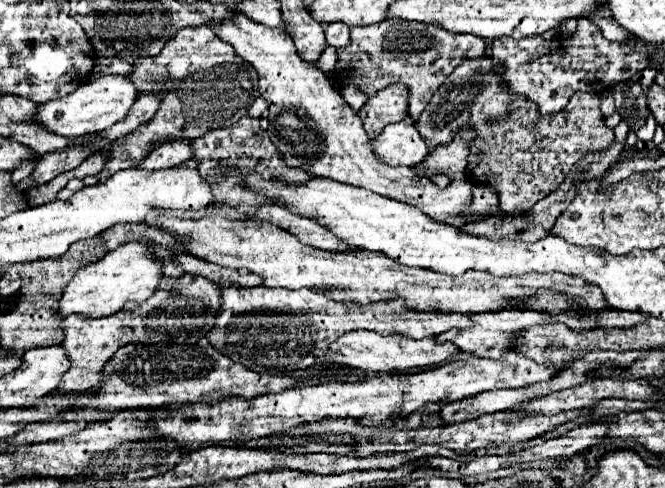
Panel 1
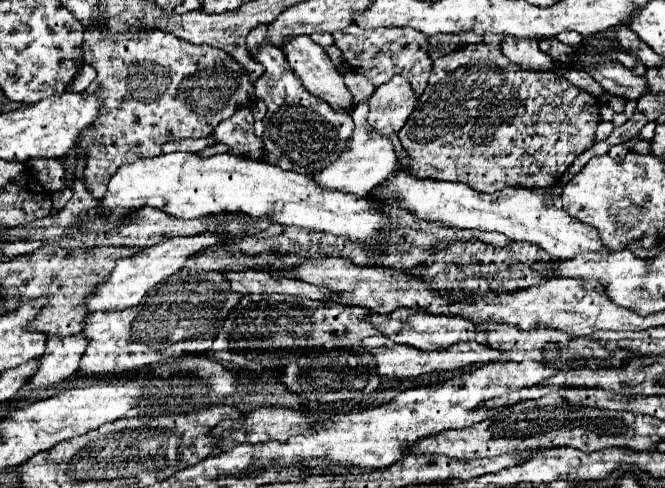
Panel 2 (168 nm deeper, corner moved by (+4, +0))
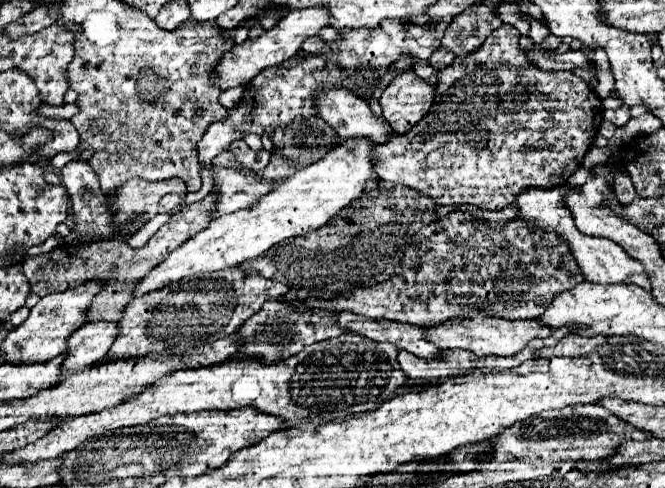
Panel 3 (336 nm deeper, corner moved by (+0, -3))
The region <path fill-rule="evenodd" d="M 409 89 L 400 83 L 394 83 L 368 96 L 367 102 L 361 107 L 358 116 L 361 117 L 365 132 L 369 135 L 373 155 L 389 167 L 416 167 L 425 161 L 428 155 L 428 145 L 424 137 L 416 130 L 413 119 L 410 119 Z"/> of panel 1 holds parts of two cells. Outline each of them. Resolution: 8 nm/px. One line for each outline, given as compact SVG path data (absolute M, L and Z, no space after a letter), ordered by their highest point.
M394 83L368 96L361 107L361 117L365 132L375 139L389 124L397 123L409 116L409 89L400 83Z
M409 116L387 125L377 138L370 141L373 155L389 167L416 167L428 155L428 145Z

